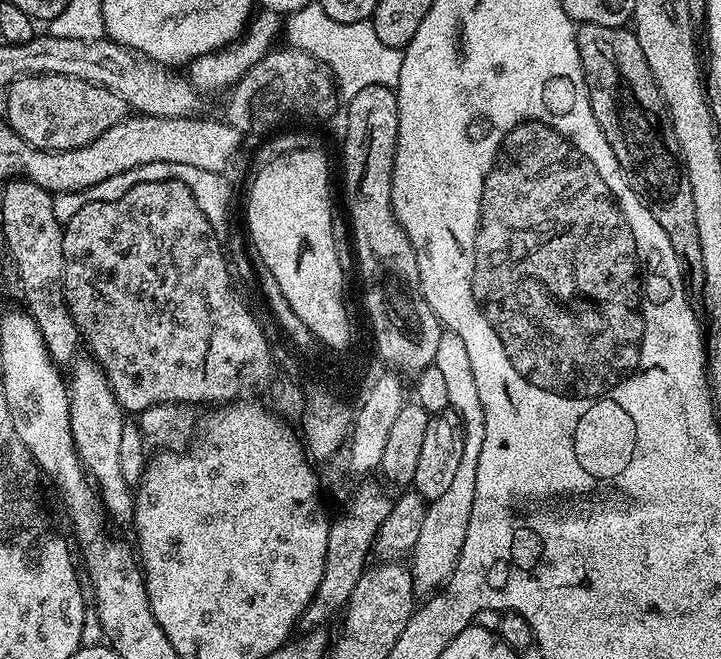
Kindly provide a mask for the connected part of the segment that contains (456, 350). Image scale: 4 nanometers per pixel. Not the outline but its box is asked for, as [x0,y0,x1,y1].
[410,331,486,596]

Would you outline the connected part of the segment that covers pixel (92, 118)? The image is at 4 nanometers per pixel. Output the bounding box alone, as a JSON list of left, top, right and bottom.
[6,74,129,152]

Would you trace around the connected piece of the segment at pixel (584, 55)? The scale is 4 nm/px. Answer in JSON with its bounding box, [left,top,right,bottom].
[576,24,703,289]

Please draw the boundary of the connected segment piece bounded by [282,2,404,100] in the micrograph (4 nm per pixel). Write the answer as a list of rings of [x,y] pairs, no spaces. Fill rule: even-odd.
[[[319,2],[287,15],[283,27],[285,43],[323,62],[333,74],[339,95],[346,100],[372,85],[394,88],[401,77],[403,51],[385,46],[374,32],[371,21],[362,23],[335,22]]]

